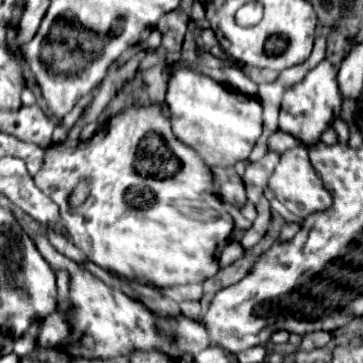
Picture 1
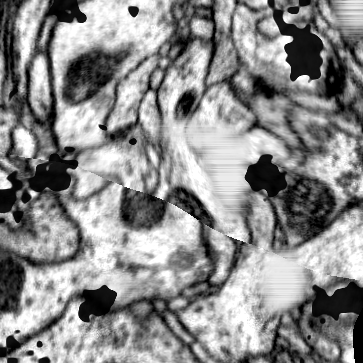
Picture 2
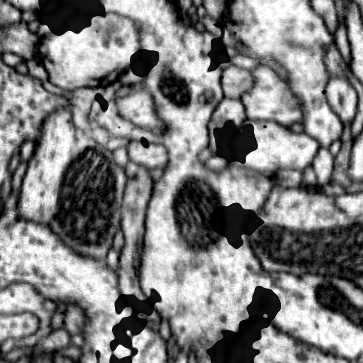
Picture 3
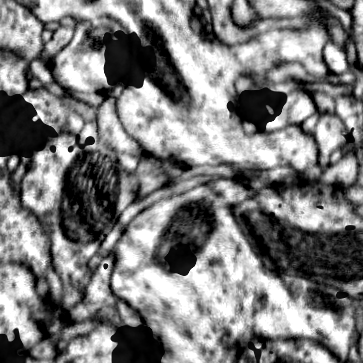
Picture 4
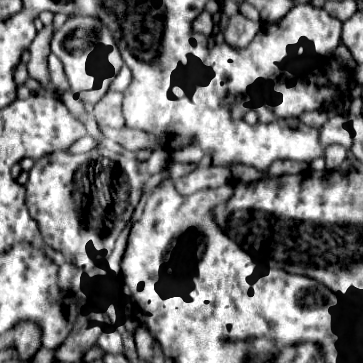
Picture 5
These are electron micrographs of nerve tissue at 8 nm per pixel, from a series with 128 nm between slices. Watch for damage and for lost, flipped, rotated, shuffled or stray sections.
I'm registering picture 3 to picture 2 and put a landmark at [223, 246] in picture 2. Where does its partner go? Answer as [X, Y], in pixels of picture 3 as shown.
[134, 254]

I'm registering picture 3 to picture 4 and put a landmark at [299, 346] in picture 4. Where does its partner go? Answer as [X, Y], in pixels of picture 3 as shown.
[307, 352]

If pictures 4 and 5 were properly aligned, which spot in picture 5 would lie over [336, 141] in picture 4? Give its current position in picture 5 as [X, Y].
[334, 139]

